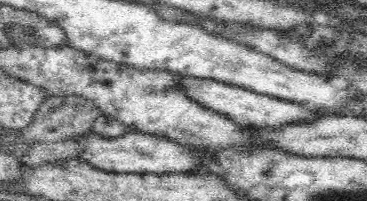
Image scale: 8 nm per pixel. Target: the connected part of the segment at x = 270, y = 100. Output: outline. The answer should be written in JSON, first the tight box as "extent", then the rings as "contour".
{"extent":[177,75,316,129],"contour":[[[179,75],[177,78],[177,90],[181,90],[190,100],[193,100],[200,106],[229,118],[240,127],[270,127],[270,129],[275,129],[288,123],[316,119],[315,114],[306,112],[304,110],[306,106],[300,103],[258,94],[251,90],[244,90],[239,86],[227,85],[210,78]]]}

